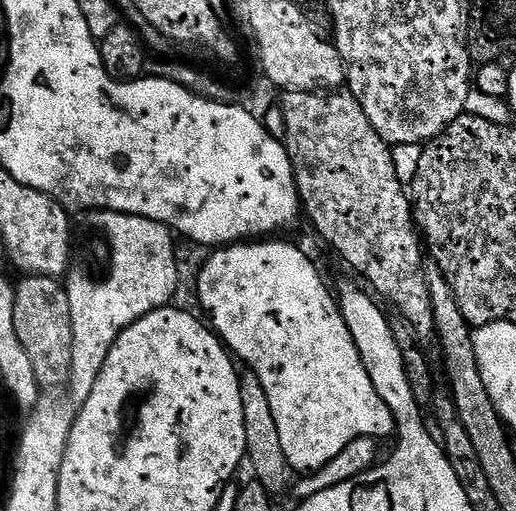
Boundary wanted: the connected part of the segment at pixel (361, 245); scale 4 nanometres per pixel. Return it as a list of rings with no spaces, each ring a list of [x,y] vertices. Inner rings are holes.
[[[289,91],[281,99],[283,119],[287,122],[285,139],[295,165],[295,177],[299,184],[302,206],[306,214],[307,211],[311,214],[311,223],[319,230],[320,237],[327,243],[335,239],[336,253],[357,274],[364,275],[371,282],[370,290],[399,309],[402,314],[400,316],[412,326],[420,342],[432,342],[436,338],[436,333],[429,271],[423,268],[425,251],[417,234],[412,200],[397,177],[392,148],[379,136],[369,117],[365,117],[365,109],[361,109],[359,100],[350,93],[339,94],[343,93]]]

